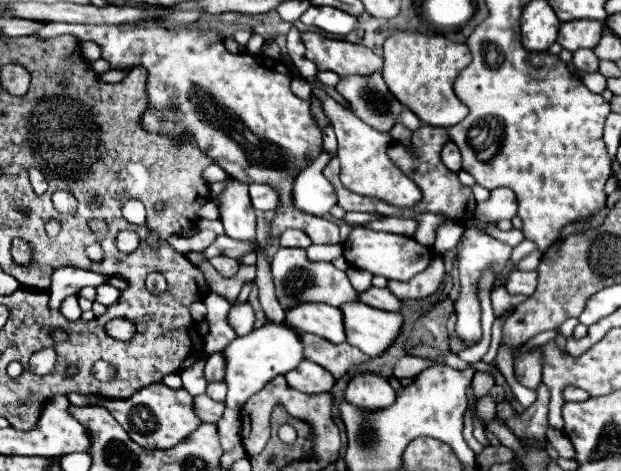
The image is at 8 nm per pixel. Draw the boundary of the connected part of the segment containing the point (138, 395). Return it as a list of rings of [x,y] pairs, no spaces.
[[[151,384],[139,392],[135,392],[127,400],[107,400],[101,396],[81,396],[81,394],[71,394],[67,396],[73,406],[91,406],[99,404],[115,416],[115,420],[123,426],[123,430],[129,434],[129,438],[143,448],[173,448],[181,440],[185,440],[191,432],[195,432],[201,424],[199,416],[195,416],[193,408],[193,396],[185,390],[171,390],[165,384]]]

